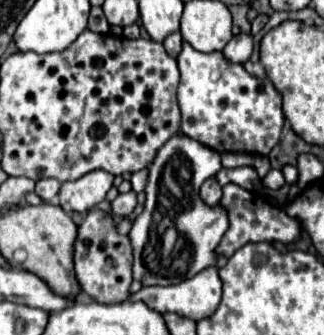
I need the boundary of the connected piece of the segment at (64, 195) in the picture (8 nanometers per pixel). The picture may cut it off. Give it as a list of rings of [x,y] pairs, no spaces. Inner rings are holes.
[[[91,171],[77,181],[67,181],[59,191],[59,205],[65,211],[87,213],[101,203],[113,185],[113,175],[107,171]]]

